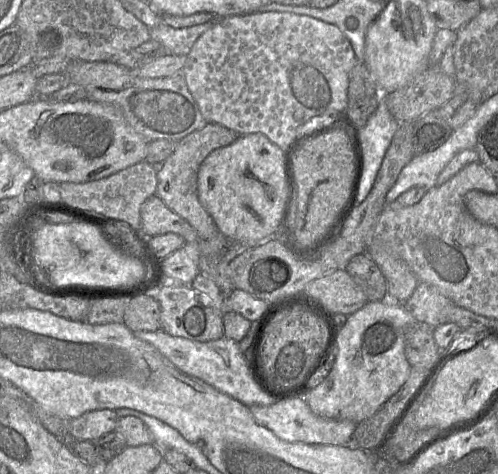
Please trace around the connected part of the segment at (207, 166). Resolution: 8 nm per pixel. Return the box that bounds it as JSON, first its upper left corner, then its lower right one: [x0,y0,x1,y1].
[198,133,288,248]

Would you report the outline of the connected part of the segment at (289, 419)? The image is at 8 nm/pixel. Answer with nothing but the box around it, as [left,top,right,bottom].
[248,397,357,445]

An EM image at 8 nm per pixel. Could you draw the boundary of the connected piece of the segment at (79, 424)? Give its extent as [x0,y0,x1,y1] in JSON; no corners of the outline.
[71,410,118,441]

